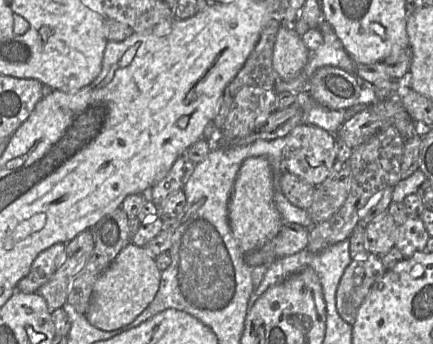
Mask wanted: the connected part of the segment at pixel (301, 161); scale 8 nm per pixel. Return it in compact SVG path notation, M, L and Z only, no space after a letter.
M310 124L295 127L286 136L284 169L319 186L331 174L337 158L337 136Z

